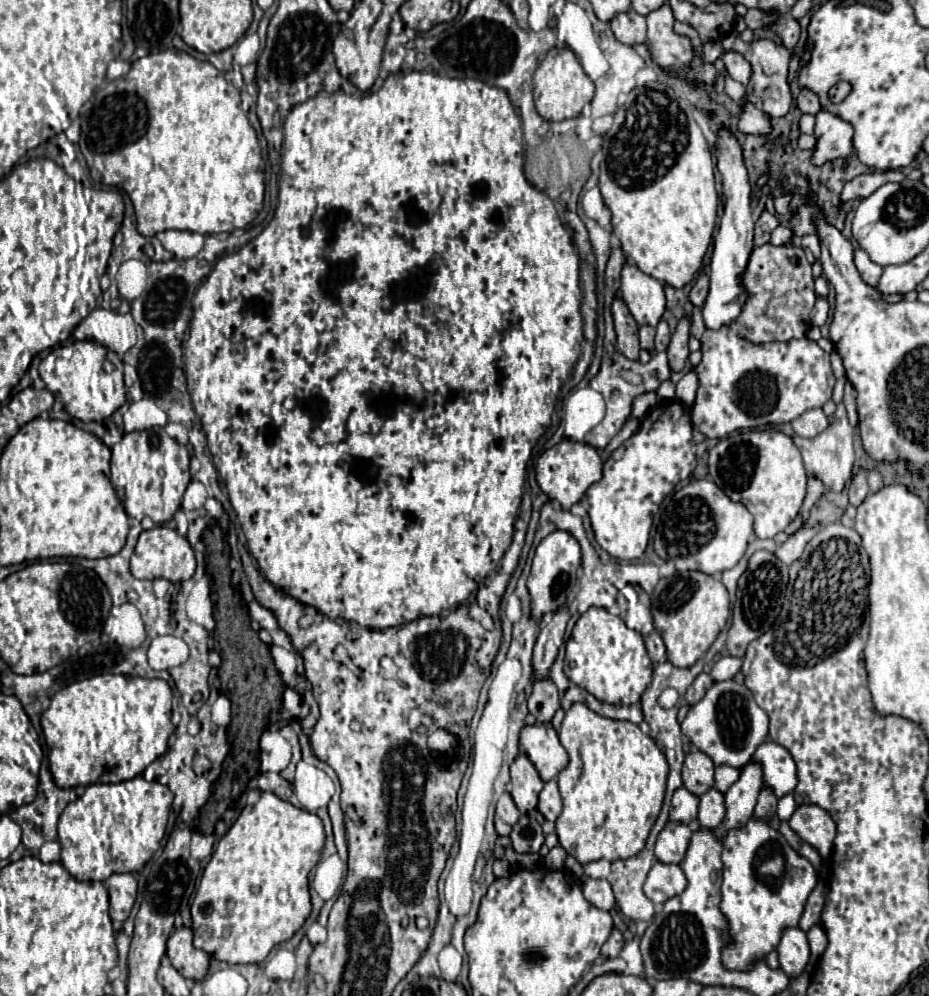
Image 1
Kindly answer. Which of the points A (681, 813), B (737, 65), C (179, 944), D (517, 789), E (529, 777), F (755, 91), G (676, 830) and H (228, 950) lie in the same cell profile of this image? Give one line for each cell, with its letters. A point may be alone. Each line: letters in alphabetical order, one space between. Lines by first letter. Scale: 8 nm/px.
A
B
C
D E
F
G
H

